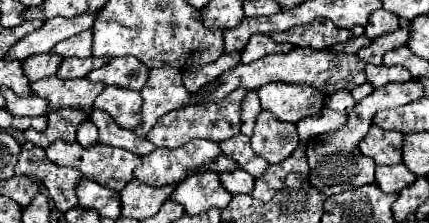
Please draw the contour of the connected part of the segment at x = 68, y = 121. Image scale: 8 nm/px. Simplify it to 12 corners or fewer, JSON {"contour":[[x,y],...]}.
{"contour":[[51,111],[47,129],[23,131],[25,139],[49,147],[53,141],[75,141],[75,131],[89,111]]}

